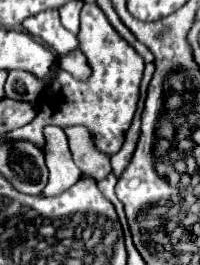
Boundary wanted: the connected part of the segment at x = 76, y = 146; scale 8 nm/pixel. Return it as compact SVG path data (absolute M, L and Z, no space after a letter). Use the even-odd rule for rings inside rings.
M72 127L72 129L66 129L66 135L68 135L72 157L74 157L76 165L80 167L82 175L90 177L94 181L106 179L108 173L112 171L110 169L110 157L104 153L98 153L94 149L90 133L86 129Z

